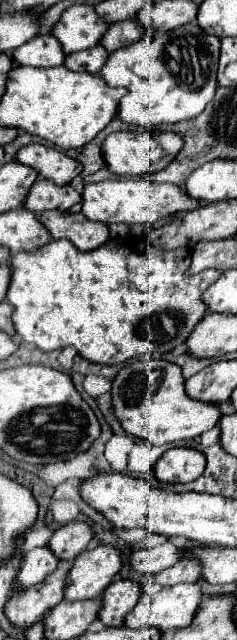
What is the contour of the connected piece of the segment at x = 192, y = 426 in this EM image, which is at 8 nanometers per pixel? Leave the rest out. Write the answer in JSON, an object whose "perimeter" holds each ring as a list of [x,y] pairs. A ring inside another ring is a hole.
{"perimeter":[[[135,360],[131,364],[125,364],[111,382],[113,414],[119,420],[121,428],[127,434],[141,438],[153,446],[191,440],[205,430],[215,428],[221,418],[219,406],[191,400],[185,394],[183,382],[185,380],[181,376],[181,368],[169,364],[167,360]]]}

